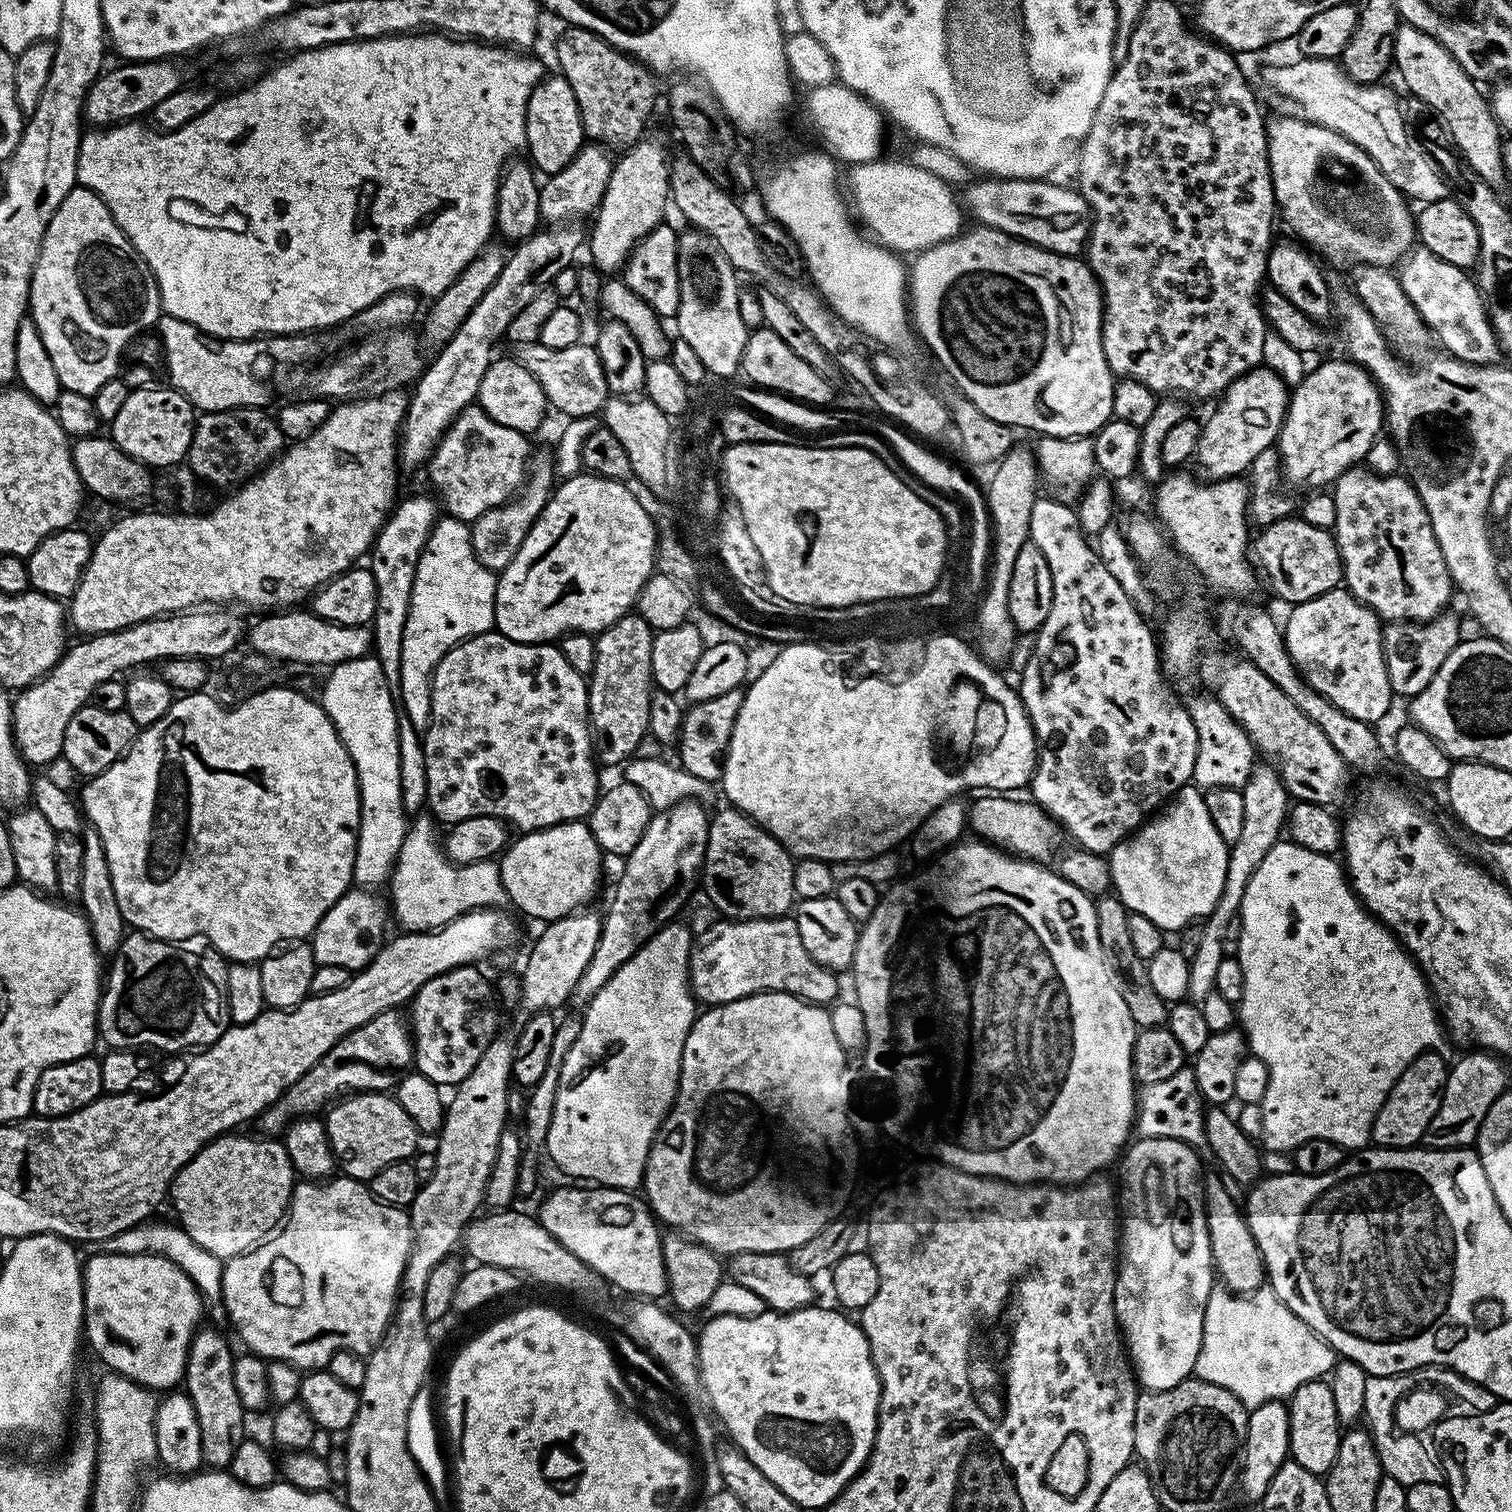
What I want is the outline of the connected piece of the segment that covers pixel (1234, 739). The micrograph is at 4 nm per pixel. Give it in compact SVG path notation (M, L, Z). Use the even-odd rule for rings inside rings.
M1190 694L1183 697L1182 703L1198 730L1198 756L1193 776L1195 785L1204 790L1218 786L1243 789L1256 764L1256 751L1244 728L1215 697Z

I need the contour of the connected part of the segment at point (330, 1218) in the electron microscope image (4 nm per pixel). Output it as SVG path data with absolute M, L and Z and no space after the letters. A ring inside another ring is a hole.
M343 1174L323 1182L300 1182L292 1189L292 1200L288 1203L286 1219L279 1231L271 1238L257 1243L256 1247L250 1249L249 1252L243 1252L241 1256L231 1256L224 1261L222 1274L224 1310L228 1313L231 1327L236 1327L241 1342L248 1347L245 1349L268 1362L285 1360L287 1364L293 1364L295 1368L301 1370L320 1370L327 1366L336 1352L356 1352L359 1356L367 1357L388 1330L392 1314L396 1310L396 1302L400 1294L400 1280L404 1276L404 1267L408 1265L408 1255L411 1249L412 1221L409 1213L405 1209L395 1208L377 1200L367 1183L353 1180L352 1177Z

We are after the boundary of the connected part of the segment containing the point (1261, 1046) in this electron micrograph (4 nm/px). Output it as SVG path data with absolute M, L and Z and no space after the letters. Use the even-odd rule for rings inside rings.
M1291 842L1275 844L1270 854L1262 858L1262 863L1258 870L1254 870L1246 886L1246 894L1242 898L1238 914L1242 918L1238 959L1242 966L1242 978L1246 978L1246 990L1242 990L1242 1002L1238 1005L1238 1024L1247 1039L1251 1055L1262 1058L1262 1062L1266 1062L1270 1070L1270 1086L1266 1086L1266 1098L1260 1104L1264 1115L1263 1147L1268 1147L1272 1152L1291 1153L1314 1138L1322 1138L1341 1144L1345 1150L1363 1149L1371 1141L1374 1118L1382 1102L1386 1102L1394 1082L1398 1082L1402 1070L1406 1070L1406 1066L1410 1066L1410 1062L1414 1062L1414 1058L1418 1058L1423 1052L1445 1051L1446 1028L1424 973L1388 926L1361 904L1339 859L1306 850Z

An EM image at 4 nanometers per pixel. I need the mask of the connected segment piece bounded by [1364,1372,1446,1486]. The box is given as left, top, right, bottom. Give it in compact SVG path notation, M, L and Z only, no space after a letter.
M1405 1372L1402 1376L1369 1376L1366 1382L1366 1406L1364 1407L1366 1424L1370 1429L1372 1439L1375 1440L1383 1475L1394 1478L1405 1486L1418 1482L1443 1484L1446 1480L1444 1469L1438 1466L1438 1460L1428 1453L1427 1443L1423 1439L1396 1440L1396 1436L1392 1436L1392 1410L1398 1406L1399 1400L1404 1395L1416 1388L1432 1388L1432 1380L1416 1372Z

